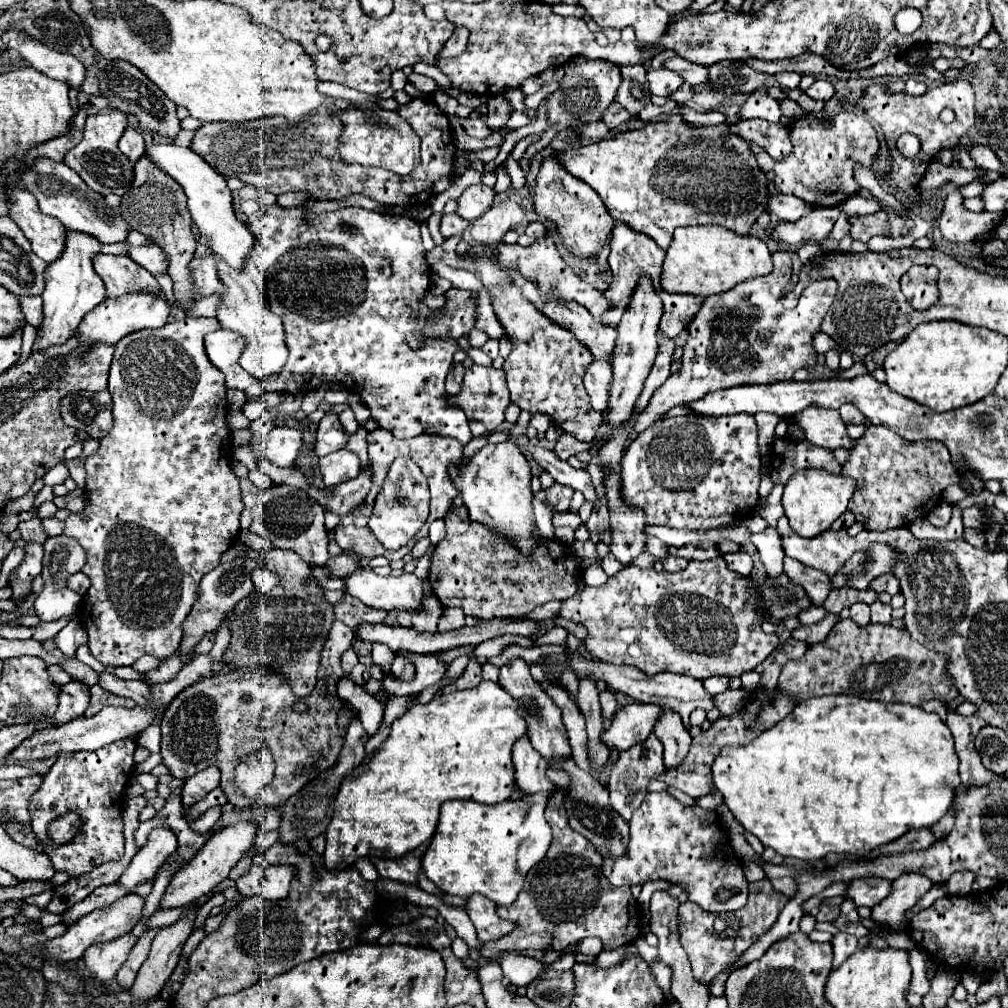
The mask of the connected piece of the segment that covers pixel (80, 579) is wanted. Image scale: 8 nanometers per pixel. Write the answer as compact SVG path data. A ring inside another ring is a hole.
M75 573L71 577L67 577L67 589L79 593L79 595L85 595L87 589L89 589L89 579L83 575L83 573Z

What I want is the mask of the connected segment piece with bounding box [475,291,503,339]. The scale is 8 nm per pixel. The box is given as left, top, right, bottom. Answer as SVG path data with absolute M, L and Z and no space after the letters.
M479 291L477 311L479 311L479 317L477 317L475 329L485 331L493 339L501 339L503 337L503 327L499 325L497 317L495 317L495 313L491 309L491 301L487 301L487 293L483 293L483 291Z

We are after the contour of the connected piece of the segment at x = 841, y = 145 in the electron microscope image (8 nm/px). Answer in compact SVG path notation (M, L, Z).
M843 111L831 121L823 117L819 119L811 113L803 113L791 119L789 137L793 143L793 151L781 161L771 159L767 151L757 143L749 143L749 147L757 157L761 173L775 173L773 185L779 193L795 195L811 207L837 207L845 199L859 193L861 187L853 179L853 167L857 163L863 167L871 167L879 151L879 139L873 125L855 111Z

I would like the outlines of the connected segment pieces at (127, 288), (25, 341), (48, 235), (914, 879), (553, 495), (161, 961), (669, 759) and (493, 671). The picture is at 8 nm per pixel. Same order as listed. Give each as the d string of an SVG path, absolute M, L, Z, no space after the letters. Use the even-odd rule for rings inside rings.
M95 255L93 267L97 275L105 281L107 297L115 299L125 293L153 293L159 295L163 289L157 283L155 275L151 275L147 269L137 265L131 257L119 257L119 255Z
M26 324L23 328L21 356L17 364L21 364L29 357L36 337L36 328Z
M13 191L9 217L19 225L19 229L33 245L33 251L43 261L53 263L55 259L59 259L65 249L67 229L55 217L41 213L35 197L29 191Z
M903 873L893 881L891 897L887 897L887 901L881 901L873 909L871 919L889 925L895 933L905 931L905 911L911 909L931 887L933 881L929 877L921 873Z
M555 483L551 489L547 489L547 501L549 505L559 511L559 513L567 513L571 509L571 499L573 499L573 489L563 487L559 483Z
M197 909L185 919L177 921L175 925L163 927L157 933L151 945L151 953L143 963L143 967L139 969L133 987L129 989L135 1001L153 1001L159 997L163 985L169 981L173 969L177 967L177 961L187 937L191 935L195 913Z
M659 705L659 709L661 715L653 727L653 733L665 747L665 767L673 769L685 759L691 745L691 735L687 733L679 711L669 709L665 705Z
M486 662L482 665L481 677L484 681L492 681L497 683L499 679L499 671L500 668L491 664L490 662Z

